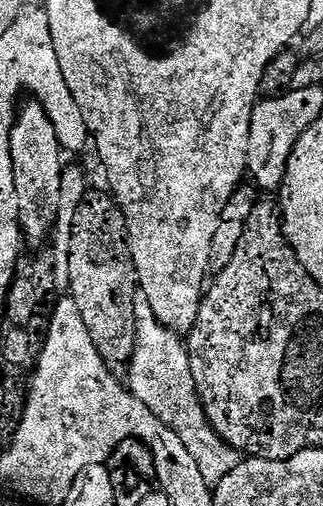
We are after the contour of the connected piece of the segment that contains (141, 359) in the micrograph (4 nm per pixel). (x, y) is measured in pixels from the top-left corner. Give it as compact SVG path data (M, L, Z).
M141 319L137 323L137 346L127 370L129 392L135 394L164 425L171 427L179 439L183 439L183 447L195 455L195 463L199 463L207 475L212 474L212 469L218 469L221 477L231 475L231 471L241 465L242 454L225 444L225 440L213 430L197 388L195 362L189 357L186 342L163 322L148 320Z

